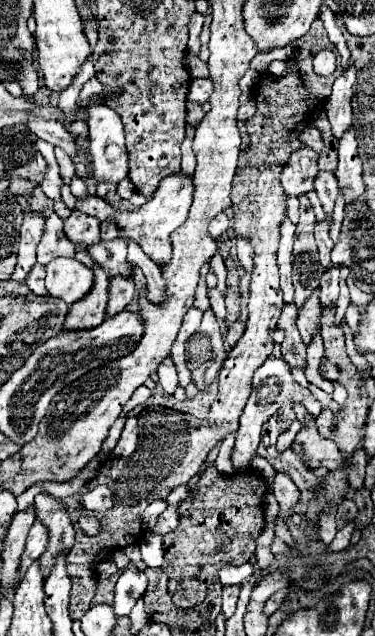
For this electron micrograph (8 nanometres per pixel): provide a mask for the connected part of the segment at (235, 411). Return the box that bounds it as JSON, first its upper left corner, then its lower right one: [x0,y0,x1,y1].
[68,19,336,619]

